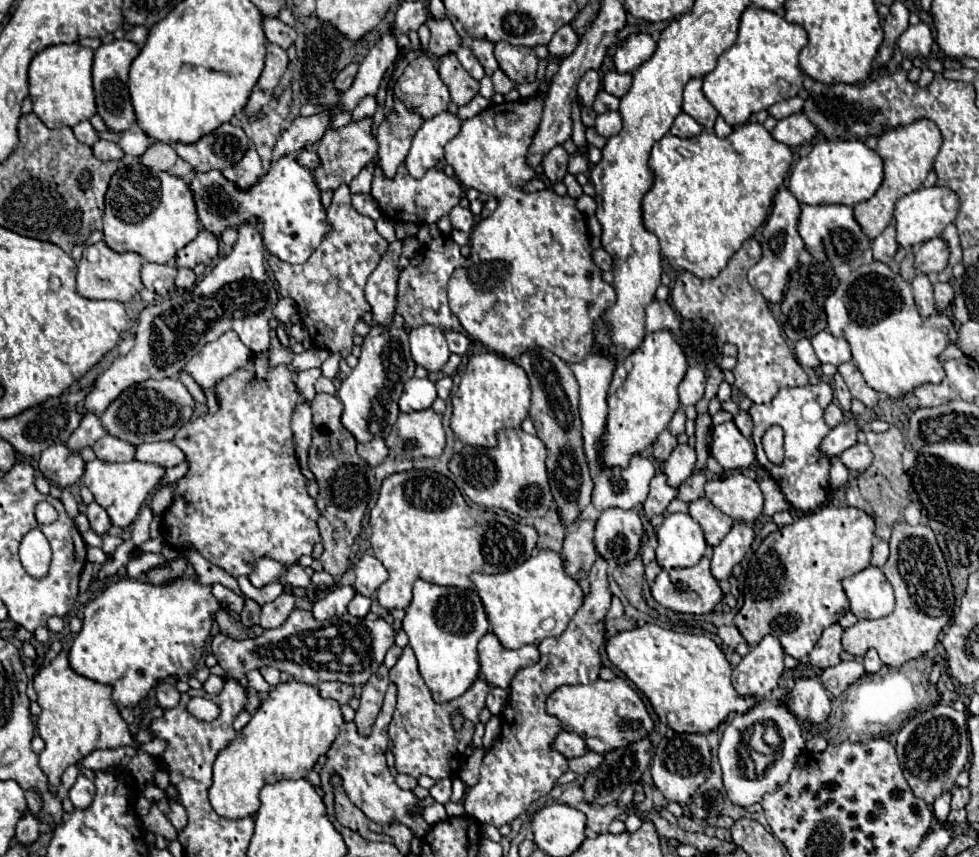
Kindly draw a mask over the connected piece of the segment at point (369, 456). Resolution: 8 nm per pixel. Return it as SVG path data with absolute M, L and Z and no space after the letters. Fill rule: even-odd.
M375 438L367 444L357 444L357 452L359 456L363 456L367 460L367 464L371 466L379 466L385 458L387 458L387 446L383 442L383 438Z

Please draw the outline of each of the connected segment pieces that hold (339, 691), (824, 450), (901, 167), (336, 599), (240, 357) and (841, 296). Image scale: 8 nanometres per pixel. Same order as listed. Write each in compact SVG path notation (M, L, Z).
M323 682L323 684L317 684L317 688L323 698L331 698L339 704L347 704L353 698L353 688L341 682Z
M843 422L839 426L835 426L821 442L819 446L819 452L825 456L825 458L835 458L835 456L841 456L843 450L851 448L855 442L857 442L857 424L855 422Z
M917 120L909 126L885 132L879 138L877 152L883 160L883 170L885 170L883 182L873 198L869 198L867 202L857 204L853 208L853 216L869 240L879 236L879 232L883 232L883 228L887 228L887 224L891 224L897 200L909 192L915 192L923 184L927 174L933 170L933 162L939 154L939 148L941 148L941 132L939 132L937 124L931 120Z
M335 586L333 592L329 592L325 598L317 600L311 608L311 614L315 620L329 620L335 616L341 616L347 612L347 604L355 596L353 586Z
M225 332L215 342L205 344L205 348L187 362L185 370L197 380L199 386L213 390L217 380L245 366L249 356L251 350L239 340L237 332Z
M871 262L853 270L827 298L825 312L829 332L849 342L853 362L873 390L899 400L905 392L913 392L925 382L943 380L945 372L939 354L955 342L957 330L951 318L943 314L921 318L911 284L891 272L887 264Z

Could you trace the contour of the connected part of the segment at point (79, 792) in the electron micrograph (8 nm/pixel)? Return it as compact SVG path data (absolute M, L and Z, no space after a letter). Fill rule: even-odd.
M79 776L77 782L73 784L73 788L69 790L69 798L71 798L71 802L73 802L73 806L75 806L77 810L89 808L93 796L95 796L95 786L93 786L93 782L91 782L89 778L85 778L85 776Z

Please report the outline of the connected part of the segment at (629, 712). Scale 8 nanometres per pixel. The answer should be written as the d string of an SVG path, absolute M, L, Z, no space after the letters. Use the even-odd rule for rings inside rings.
M597 678L591 684L575 684L575 686L559 686L551 696L547 696L547 714L555 716L561 724L561 730L575 732L585 738L589 750L605 754L615 748L625 748L643 736L653 732L653 720L639 698L639 694L623 680L601 680ZM595 744L595 746L591 746Z

